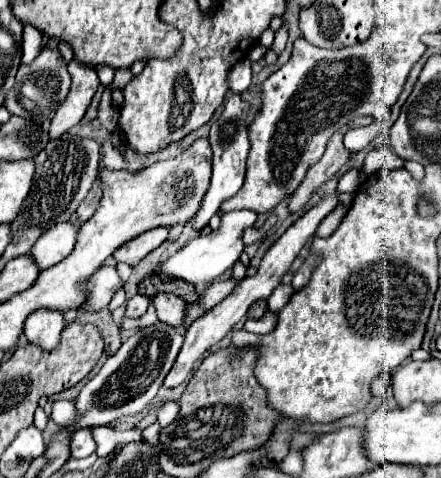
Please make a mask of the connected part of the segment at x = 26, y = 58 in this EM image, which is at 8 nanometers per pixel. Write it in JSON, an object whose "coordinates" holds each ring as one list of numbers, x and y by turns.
{"coordinates":[[29,24,23,28,23,46,21,46,21,64,31,64,37,54,45,48,47,36,41,36,37,28,29,28]]}

